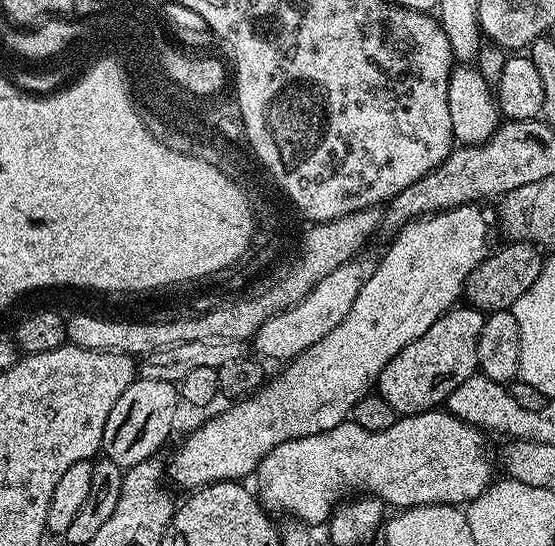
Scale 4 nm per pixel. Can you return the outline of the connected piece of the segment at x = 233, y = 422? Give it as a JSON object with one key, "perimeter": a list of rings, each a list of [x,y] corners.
{"perimeter":[[[479,204],[459,205],[453,209],[443,209],[441,213],[429,213],[427,217],[418,217],[415,221],[409,221],[403,229],[395,234],[396,237],[392,241],[392,246],[384,253],[384,258],[376,261],[376,269],[370,275],[370,279],[366,279],[366,283],[362,287],[362,291],[358,291],[358,299],[354,299],[354,307],[350,307],[350,315],[346,315],[346,319],[342,319],[342,323],[338,323],[338,327],[334,327],[334,331],[330,331],[330,335],[322,335],[322,339],[318,339],[318,343],[314,343],[314,347],[310,347],[306,351],[302,351],[298,356],[292,358],[283,366],[284,369],[276,378],[269,380],[261,385],[257,393],[251,397],[237,400],[229,409],[221,411],[217,417],[209,419],[205,425],[200,425],[184,442],[180,445],[180,450],[172,457],[172,462],[167,462],[166,473],[169,478],[173,477],[180,485],[185,485],[188,491],[195,491],[203,486],[212,485],[216,481],[240,481],[248,479],[255,474],[258,466],[262,463],[262,459],[266,455],[270,455],[270,451],[274,447],[278,447],[282,443],[286,443],[290,439],[298,439],[299,437],[309,437],[310,435],[318,435],[322,431],[330,431],[334,427],[338,427],[352,415],[352,408],[358,403],[358,399],[367,397],[370,390],[379,382],[380,373],[386,367],[386,363],[390,363],[390,359],[394,359],[394,355],[398,355],[398,351],[402,351],[402,347],[409,345],[414,339],[418,339],[426,331],[430,331],[430,327],[435,321],[447,313],[449,309],[457,304],[456,300],[461,300],[464,292],[464,284],[468,281],[468,277],[474,271],[474,267],[478,267],[483,263],[485,257],[489,256],[488,240],[492,237],[492,229],[494,233],[494,221],[488,218],[488,213]]]}

